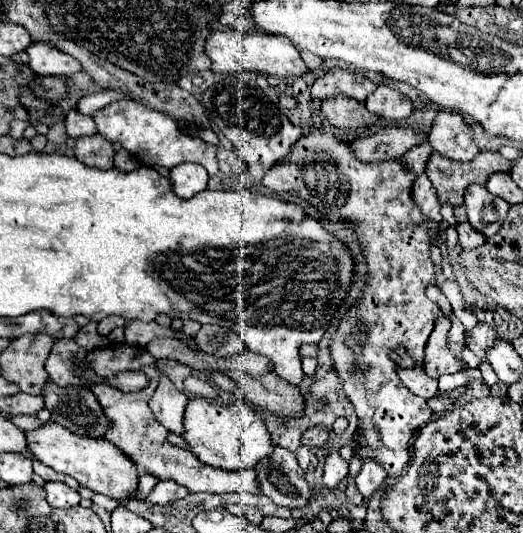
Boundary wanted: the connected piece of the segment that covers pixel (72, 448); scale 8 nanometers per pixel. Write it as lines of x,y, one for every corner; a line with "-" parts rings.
47,422
43,428
27,432
29,450
35,454
35,458
47,466
51,466
57,472
73,476
81,486
93,490
95,494
109,496
113,500
125,502
131,500
137,494
139,486
139,472
137,466
123,450
119,450
109,440
93,440
83,438
77,434
71,434
67,428

